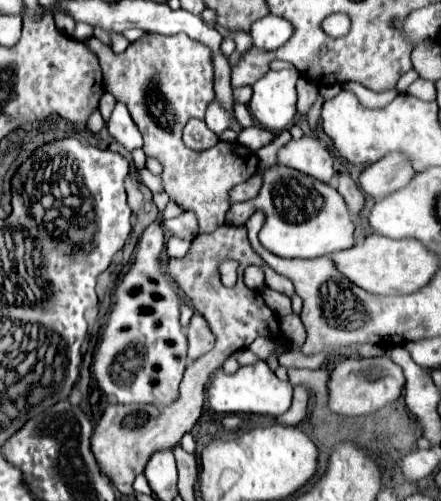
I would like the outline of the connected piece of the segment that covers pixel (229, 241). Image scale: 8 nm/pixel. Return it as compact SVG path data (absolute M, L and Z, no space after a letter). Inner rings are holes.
M222 225L212 233L206 235L196 235L196 239L190 245L190 251L182 259L168 259L166 263L166 273L176 281L176 285L186 293L186 297L192 299L194 309L204 315L208 325L212 327L216 335L216 345L218 345L218 363L224 363L228 355L234 351L248 347L256 337L268 337L274 339L274 333L268 327L268 317L266 313L273 313L265 304L261 293L257 290L248 289L242 281L242 271L248 265L260 265L264 267L266 263L262 257L250 247L246 227L236 227L236 225ZM222 257L236 257L238 261L238 281L234 287L224 287L220 281L218 265L222 263Z

